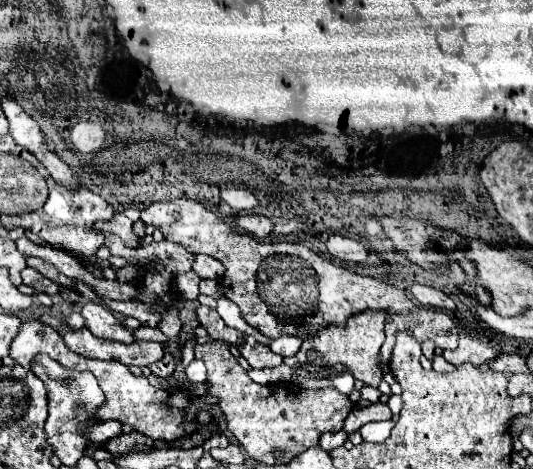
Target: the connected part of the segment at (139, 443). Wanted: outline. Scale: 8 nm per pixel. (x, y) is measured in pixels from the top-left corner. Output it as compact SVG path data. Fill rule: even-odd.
M131 431L105 441L101 447L109 453L127 453L127 451L139 451L139 449L153 449L153 441Z

